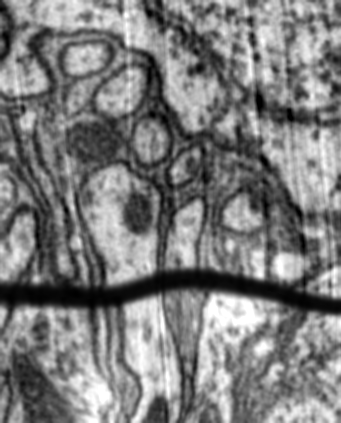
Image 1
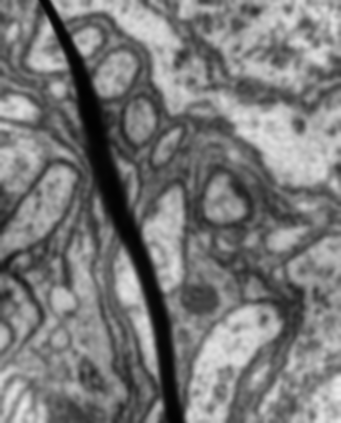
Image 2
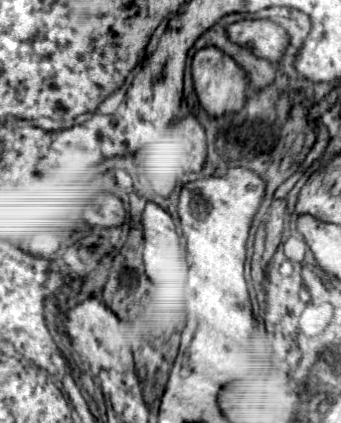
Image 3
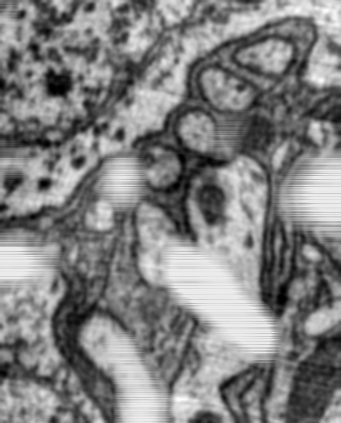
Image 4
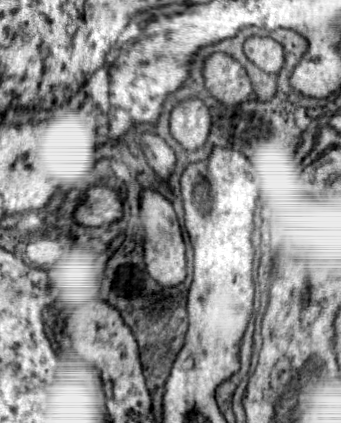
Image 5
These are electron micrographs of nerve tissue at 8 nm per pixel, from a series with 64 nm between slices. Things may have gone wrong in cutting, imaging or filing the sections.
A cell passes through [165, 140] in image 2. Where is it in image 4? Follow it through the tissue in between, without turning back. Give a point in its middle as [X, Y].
[159, 166]

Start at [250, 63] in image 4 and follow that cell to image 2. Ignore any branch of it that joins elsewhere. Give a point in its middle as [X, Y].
[86, 43]

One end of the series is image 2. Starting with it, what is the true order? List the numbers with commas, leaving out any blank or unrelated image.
2, 1, 5, 3, 4

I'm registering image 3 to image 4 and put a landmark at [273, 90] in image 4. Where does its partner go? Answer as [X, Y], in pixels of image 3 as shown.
[276, 85]

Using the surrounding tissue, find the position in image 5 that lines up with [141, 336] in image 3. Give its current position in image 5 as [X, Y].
[148, 328]

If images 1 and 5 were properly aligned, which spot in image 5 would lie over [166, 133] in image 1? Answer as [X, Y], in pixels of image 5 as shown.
[169, 111]

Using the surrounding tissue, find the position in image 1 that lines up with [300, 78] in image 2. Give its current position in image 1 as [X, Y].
[314, 91]

